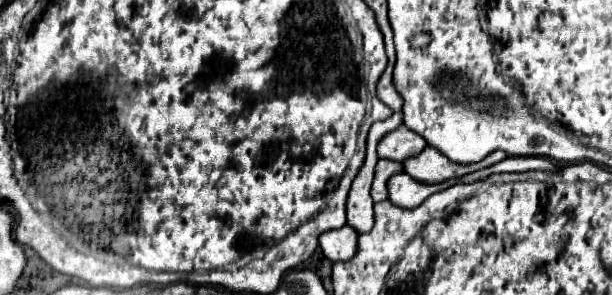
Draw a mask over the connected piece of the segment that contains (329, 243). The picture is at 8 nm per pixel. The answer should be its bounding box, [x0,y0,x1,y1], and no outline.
[320,225,358,261]

